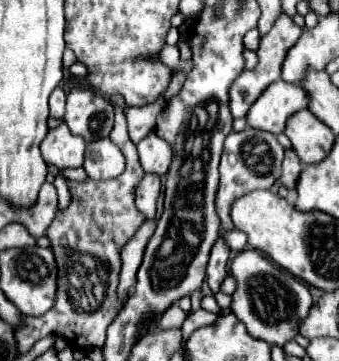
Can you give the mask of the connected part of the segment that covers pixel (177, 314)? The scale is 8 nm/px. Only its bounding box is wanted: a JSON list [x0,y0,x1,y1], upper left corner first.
[158,304,187,329]

